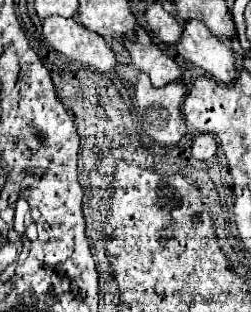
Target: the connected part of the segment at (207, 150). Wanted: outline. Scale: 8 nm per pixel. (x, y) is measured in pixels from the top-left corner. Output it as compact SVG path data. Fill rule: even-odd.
M201 134L193 140L191 154L197 160L209 160L215 154L215 150L217 150L217 142L215 142L213 134Z

